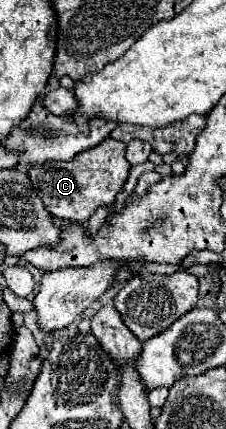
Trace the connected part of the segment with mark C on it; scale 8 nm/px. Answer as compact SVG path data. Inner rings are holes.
M107 137L97 147L75 155L73 161L47 161L31 165L29 179L51 215L85 223L99 207L107 207L115 201L115 195L123 189L129 177L129 169L131 165L125 159L125 143Z

